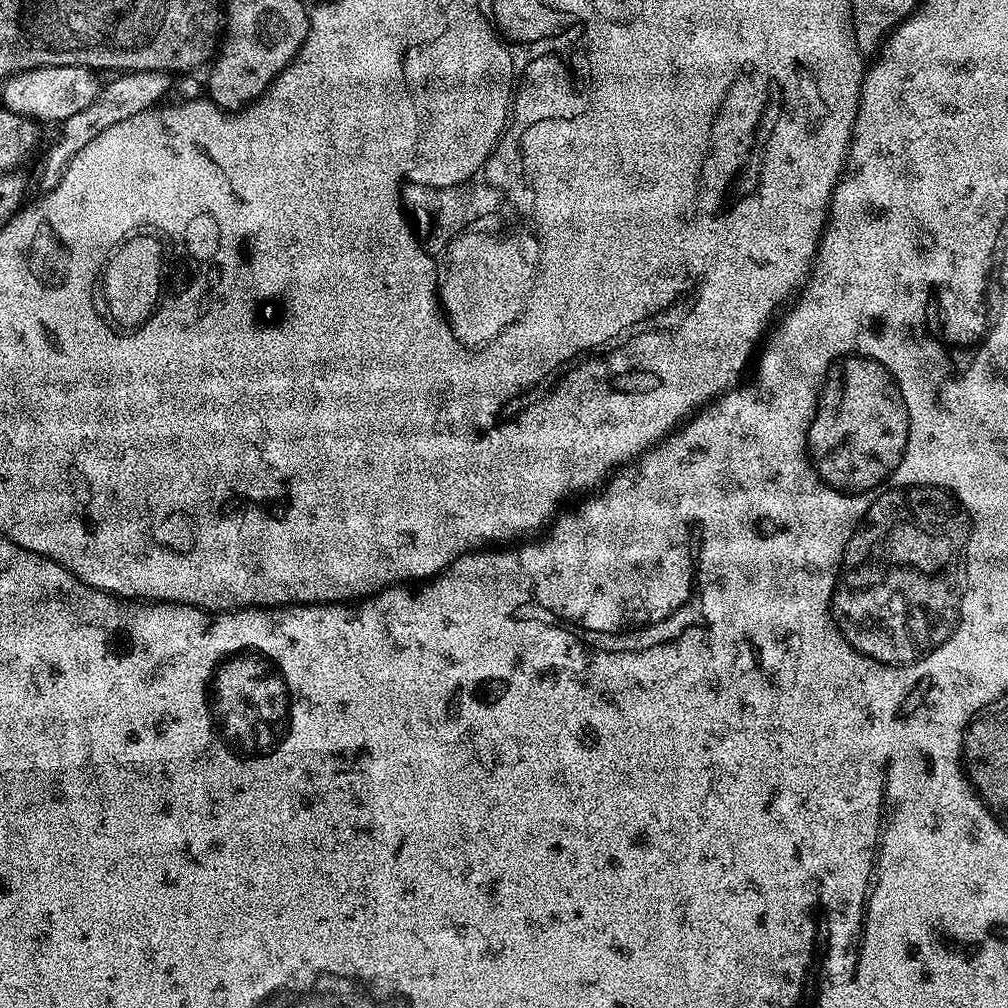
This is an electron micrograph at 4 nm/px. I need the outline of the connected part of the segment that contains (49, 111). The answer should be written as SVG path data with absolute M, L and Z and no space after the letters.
M46 66L31 68L25 72L15 73L9 80L3 81L3 107L14 114L27 116L28 119L55 125L70 118L70 114L78 114L78 110L86 110L94 98L98 98L102 87L97 73L82 66Z

